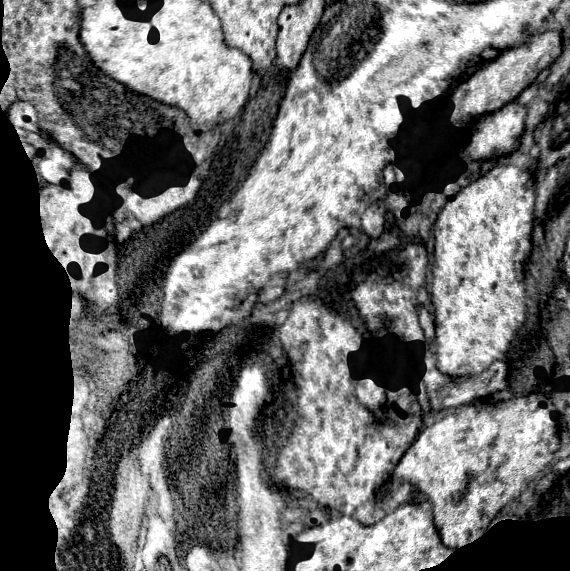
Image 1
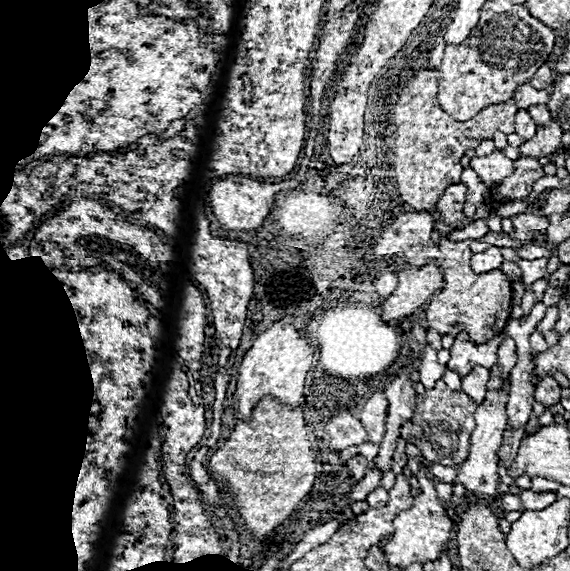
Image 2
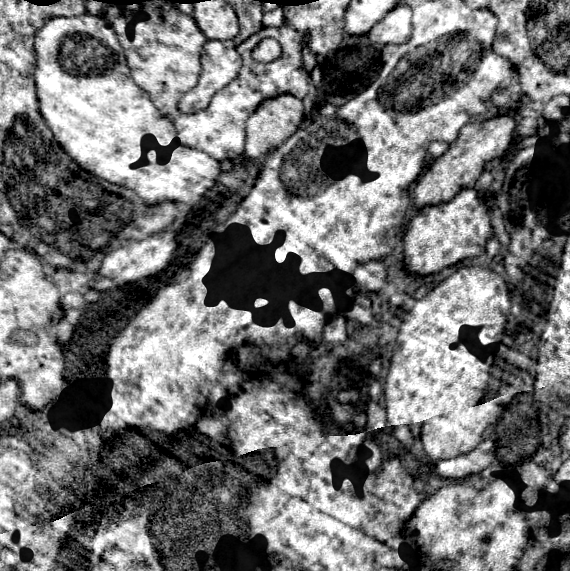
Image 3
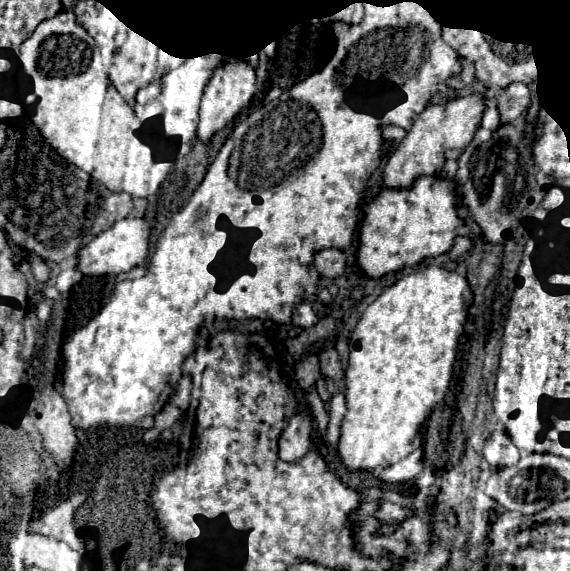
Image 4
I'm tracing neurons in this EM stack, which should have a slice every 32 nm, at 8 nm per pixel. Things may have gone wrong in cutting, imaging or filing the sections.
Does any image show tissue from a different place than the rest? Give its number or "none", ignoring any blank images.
2

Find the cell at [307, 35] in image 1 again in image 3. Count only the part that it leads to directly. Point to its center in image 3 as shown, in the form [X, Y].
[279, 117]

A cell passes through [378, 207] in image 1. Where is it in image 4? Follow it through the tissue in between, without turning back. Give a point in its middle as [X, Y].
[303, 317]

